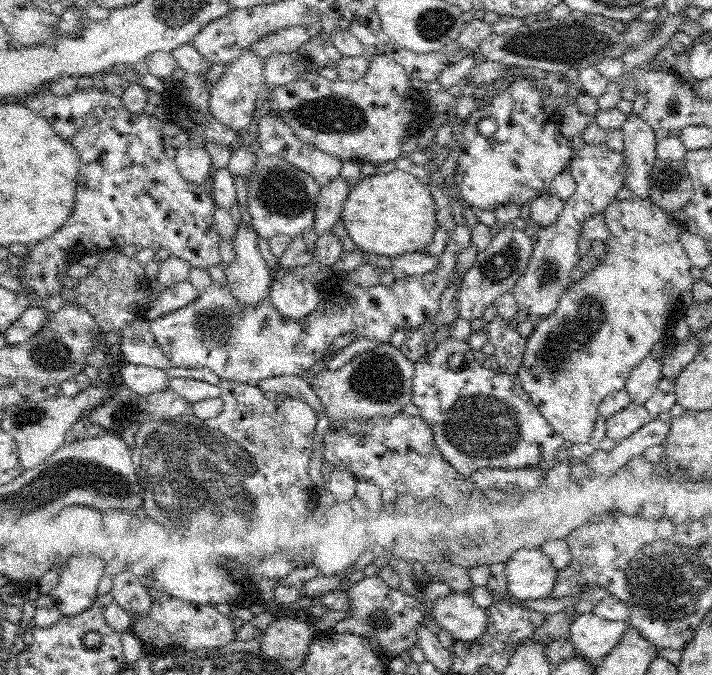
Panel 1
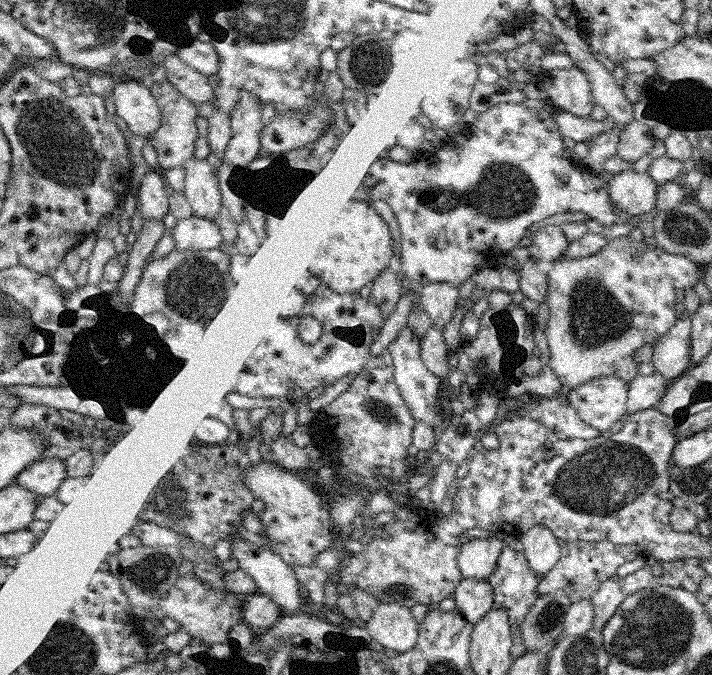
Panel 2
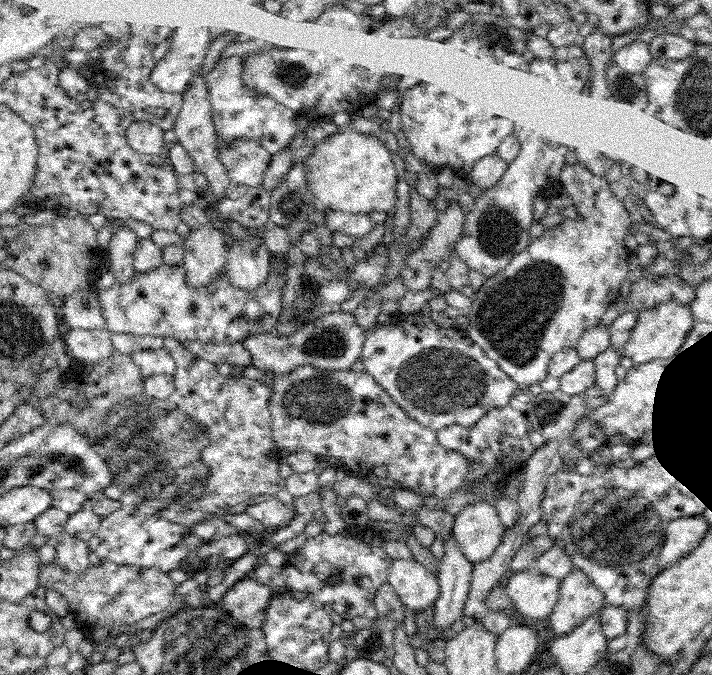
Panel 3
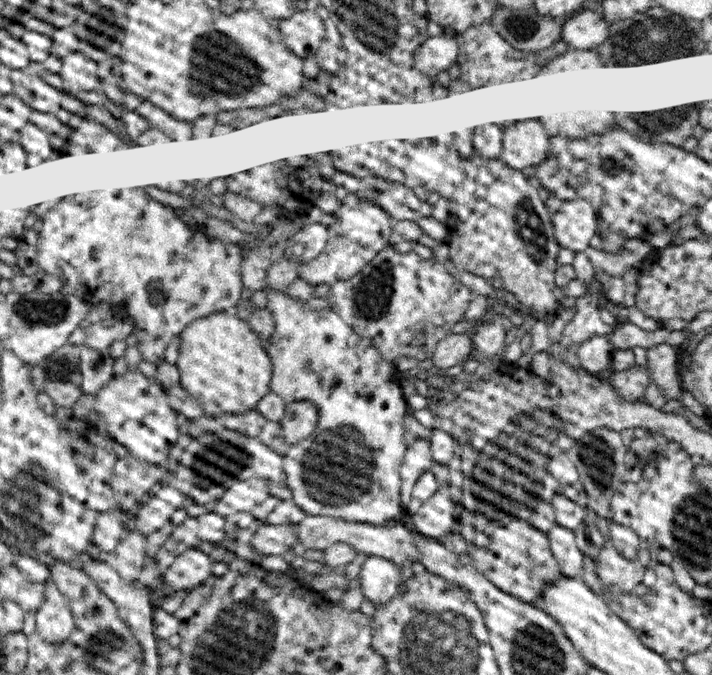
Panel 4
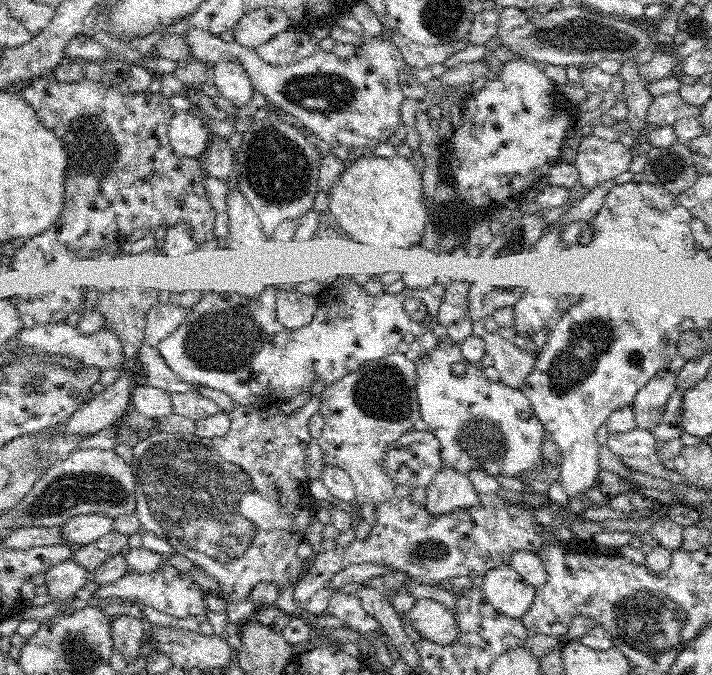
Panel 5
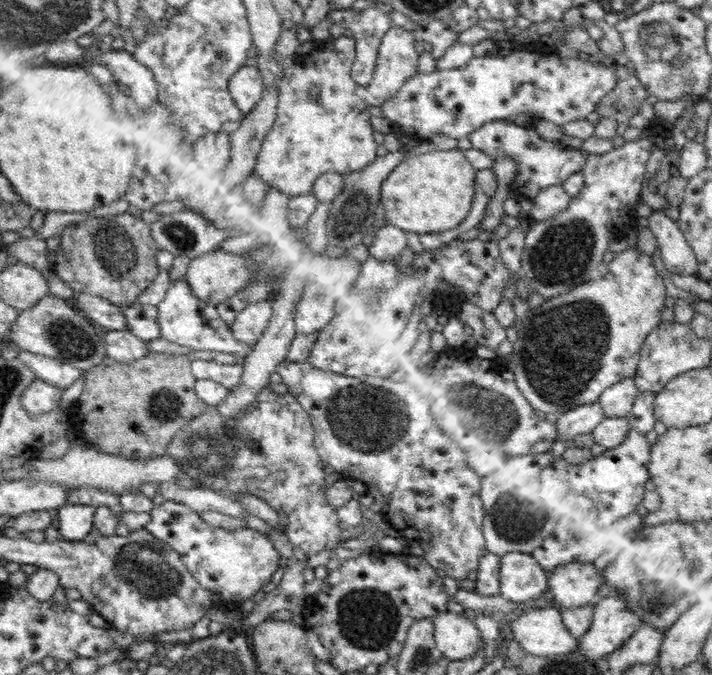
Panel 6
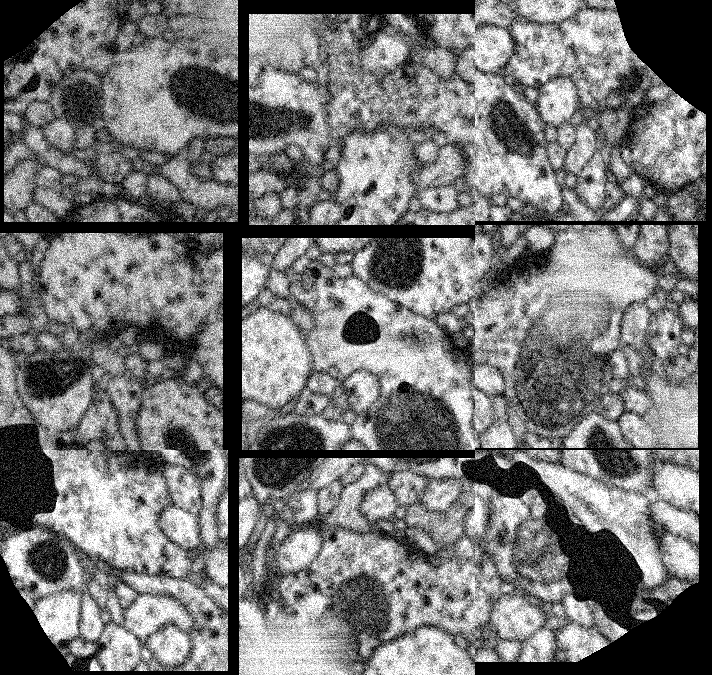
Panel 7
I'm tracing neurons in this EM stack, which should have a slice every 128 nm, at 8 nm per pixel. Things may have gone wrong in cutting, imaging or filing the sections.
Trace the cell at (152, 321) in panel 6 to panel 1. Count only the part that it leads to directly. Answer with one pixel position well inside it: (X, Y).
(246, 344)

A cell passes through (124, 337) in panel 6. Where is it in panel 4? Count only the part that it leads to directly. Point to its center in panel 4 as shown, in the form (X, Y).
(435, 518)

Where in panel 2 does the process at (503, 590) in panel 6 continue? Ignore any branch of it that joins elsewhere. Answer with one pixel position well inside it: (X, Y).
(475, 599)

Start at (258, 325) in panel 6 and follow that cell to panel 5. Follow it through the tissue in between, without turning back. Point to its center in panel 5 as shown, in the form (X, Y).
(247, 236)

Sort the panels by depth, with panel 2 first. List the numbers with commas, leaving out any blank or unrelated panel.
2, 4, 7, 5, 1, 3, 6

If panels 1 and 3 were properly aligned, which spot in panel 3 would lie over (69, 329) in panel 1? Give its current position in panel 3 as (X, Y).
(26, 294)

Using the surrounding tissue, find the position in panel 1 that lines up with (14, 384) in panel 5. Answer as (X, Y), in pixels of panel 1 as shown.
(14, 365)

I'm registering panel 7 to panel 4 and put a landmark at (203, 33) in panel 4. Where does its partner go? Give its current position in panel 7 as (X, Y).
(174, 72)

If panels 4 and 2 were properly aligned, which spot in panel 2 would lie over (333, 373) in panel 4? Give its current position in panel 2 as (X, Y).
(314, 346)

